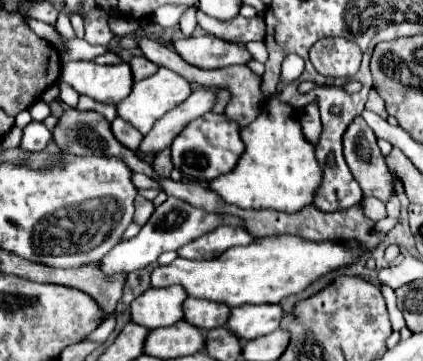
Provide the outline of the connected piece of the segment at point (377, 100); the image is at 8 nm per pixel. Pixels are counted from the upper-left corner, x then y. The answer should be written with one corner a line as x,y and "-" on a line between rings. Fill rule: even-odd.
371,89
369,91
369,99
367,99
367,105
365,105
365,109
369,109
369,111
375,111
377,115
381,115
381,117
385,117
387,115
387,111
385,111
385,105
383,105
383,99

